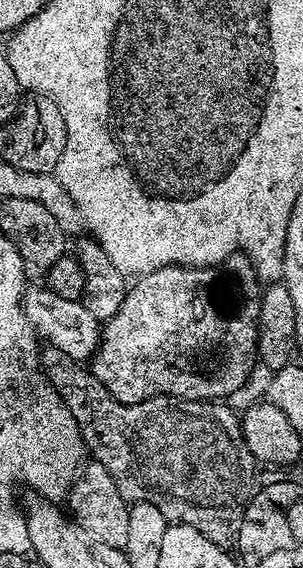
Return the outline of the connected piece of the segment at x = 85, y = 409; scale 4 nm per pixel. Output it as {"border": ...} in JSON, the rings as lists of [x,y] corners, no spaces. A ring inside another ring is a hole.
{"border":[[[48,345],[41,352],[40,367],[44,376],[56,388],[62,403],[74,415],[87,452],[100,462],[114,479],[118,491],[129,503],[154,503],[169,523],[192,525],[210,543],[231,546],[240,534],[244,506],[248,503],[254,458],[244,443],[244,431],[238,413],[220,401],[181,401],[174,397],[151,397],[142,403],[122,403],[98,383],[91,368],[70,359],[66,351]]]}

